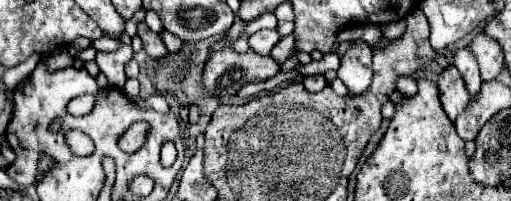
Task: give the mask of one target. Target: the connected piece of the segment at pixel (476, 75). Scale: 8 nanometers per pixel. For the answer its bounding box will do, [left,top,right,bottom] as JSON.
[454,47,482,97]

